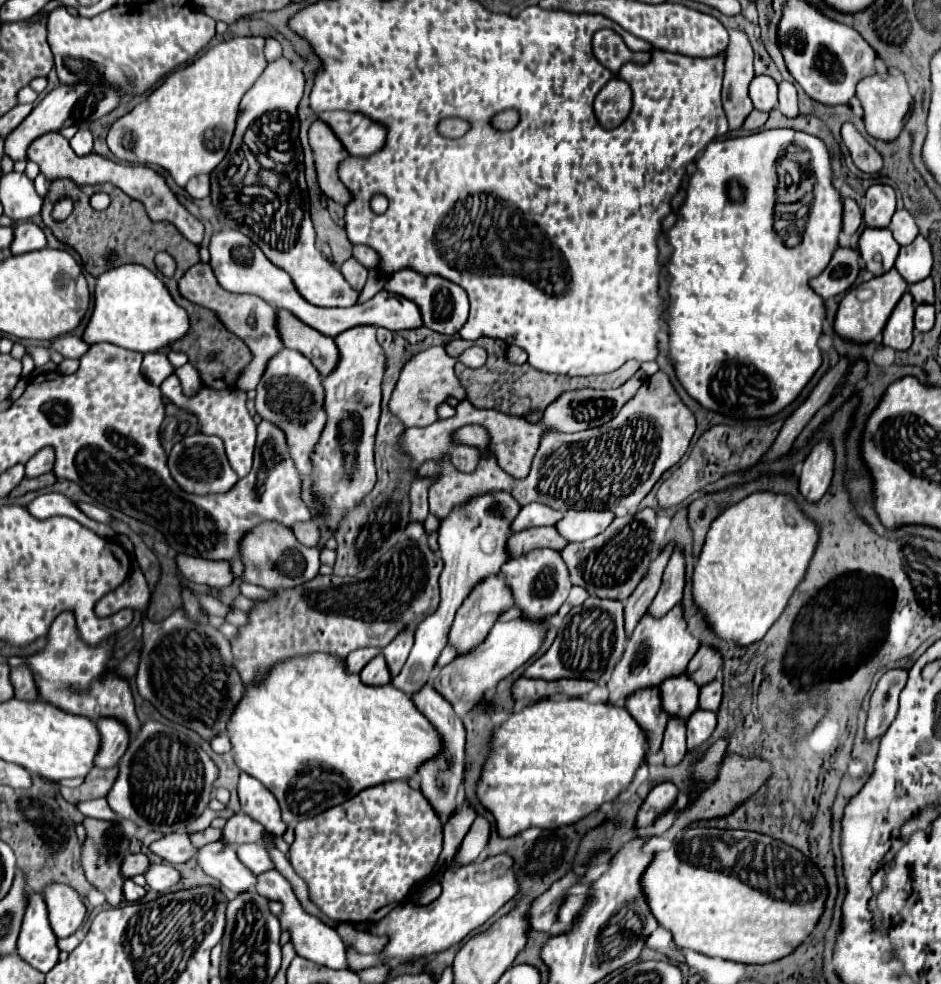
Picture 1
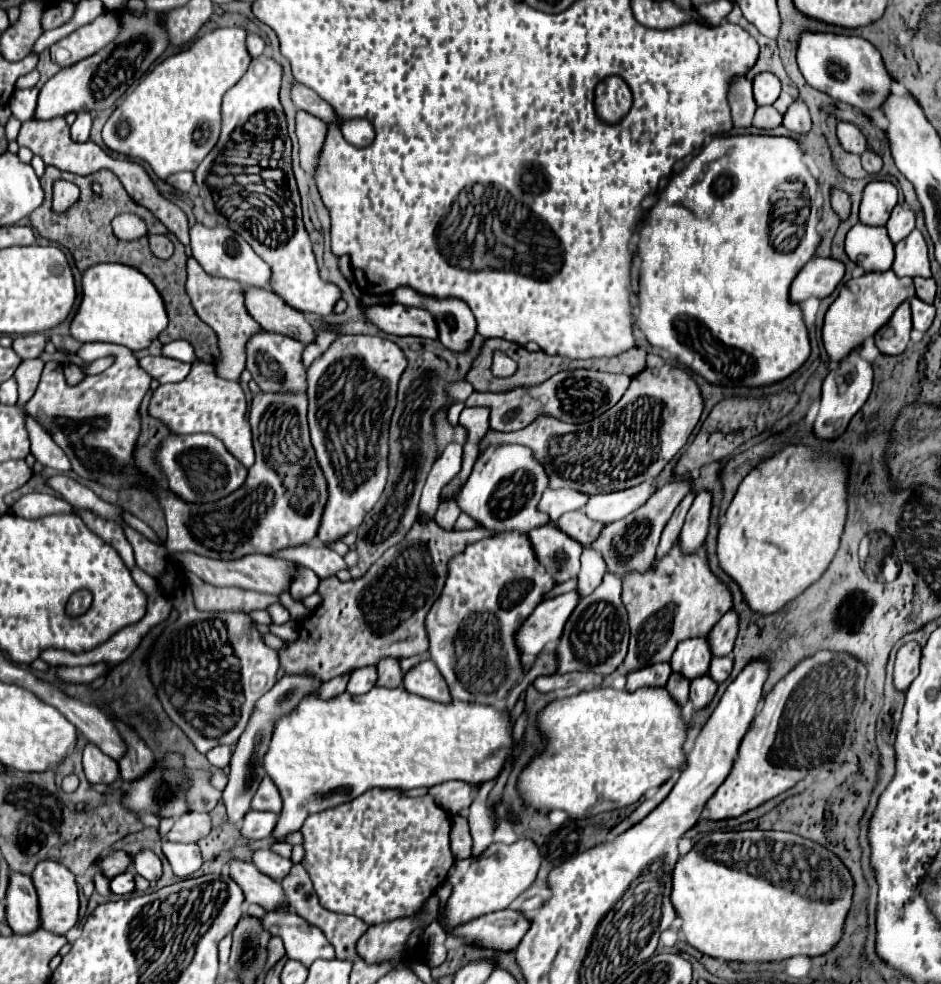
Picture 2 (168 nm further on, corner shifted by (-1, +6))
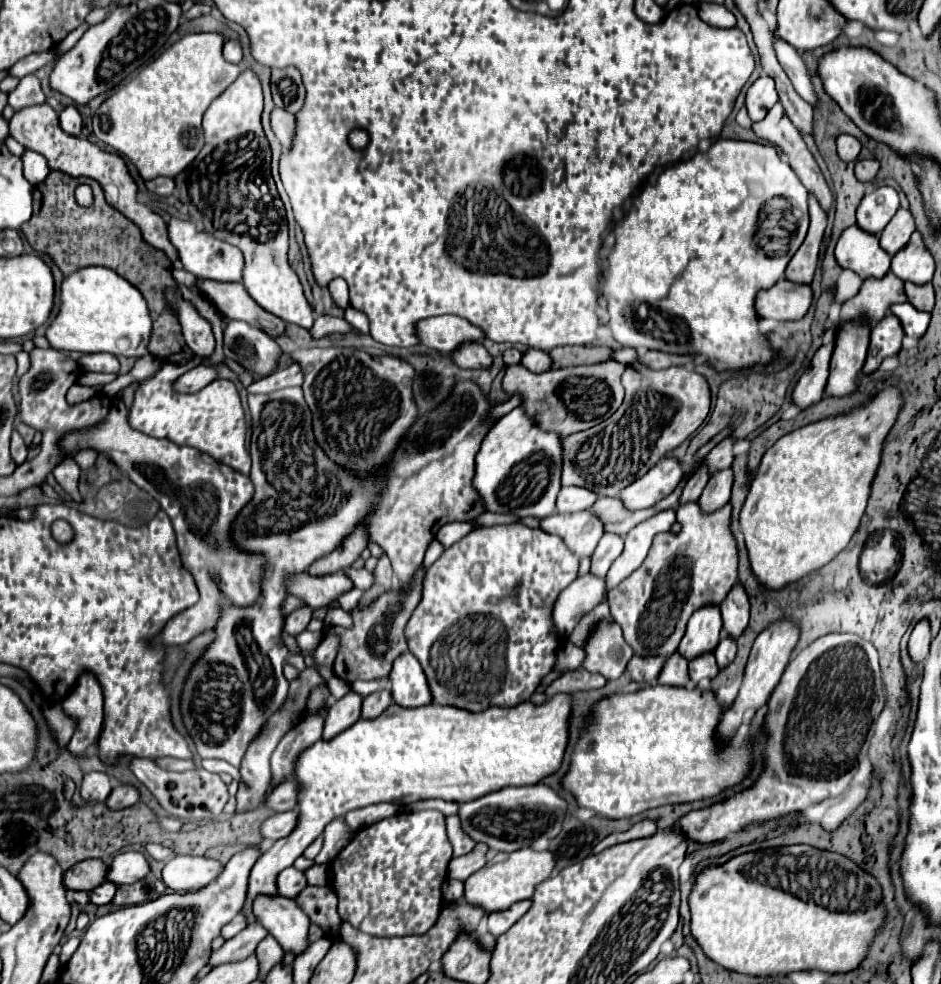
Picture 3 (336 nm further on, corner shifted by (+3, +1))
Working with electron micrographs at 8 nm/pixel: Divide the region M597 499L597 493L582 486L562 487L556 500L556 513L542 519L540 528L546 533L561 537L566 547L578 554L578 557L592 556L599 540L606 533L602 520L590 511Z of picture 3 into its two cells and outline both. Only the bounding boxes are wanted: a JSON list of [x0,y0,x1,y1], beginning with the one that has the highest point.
[[556,486,598,513],[540,512,606,556]]

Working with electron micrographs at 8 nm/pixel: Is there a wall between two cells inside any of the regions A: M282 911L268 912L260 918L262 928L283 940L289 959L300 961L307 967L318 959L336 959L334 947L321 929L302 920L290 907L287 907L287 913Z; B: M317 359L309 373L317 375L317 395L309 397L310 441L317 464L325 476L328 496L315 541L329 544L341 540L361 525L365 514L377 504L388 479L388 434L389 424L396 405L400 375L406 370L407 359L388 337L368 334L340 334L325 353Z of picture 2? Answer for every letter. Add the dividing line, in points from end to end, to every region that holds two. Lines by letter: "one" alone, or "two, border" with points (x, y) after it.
A: one
B: one

